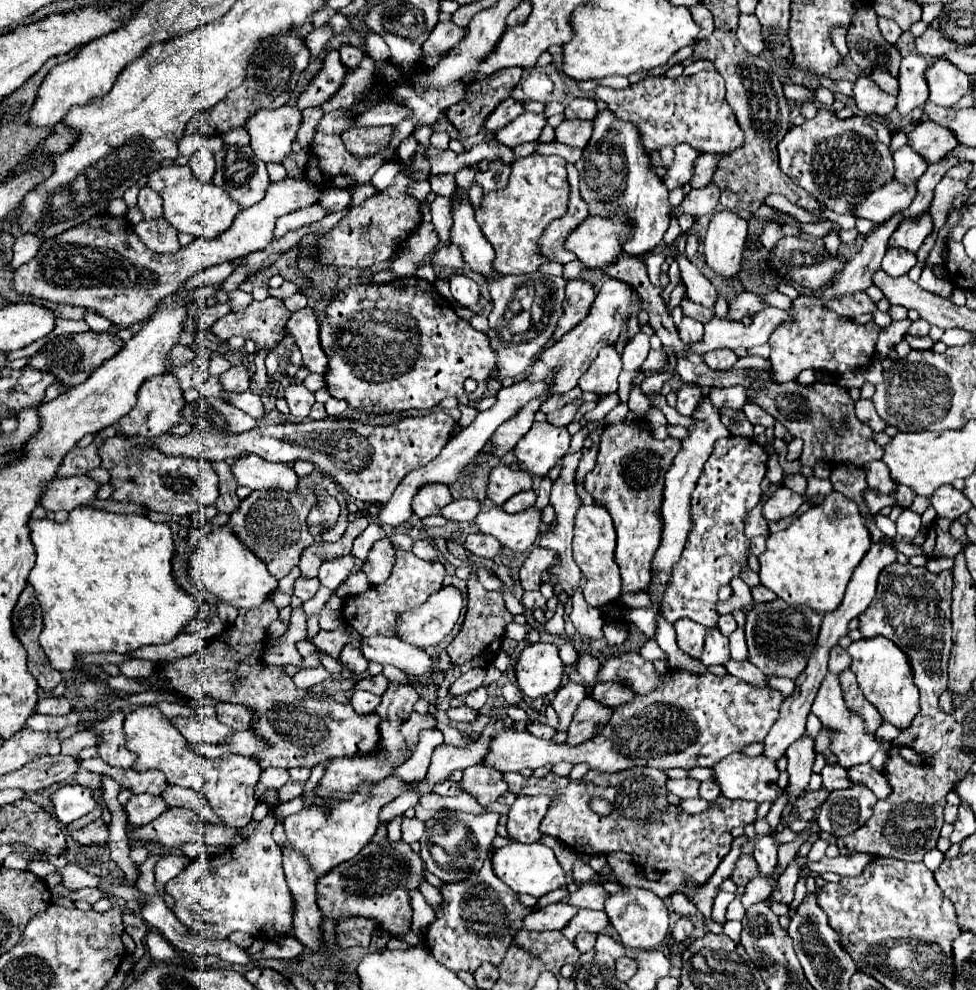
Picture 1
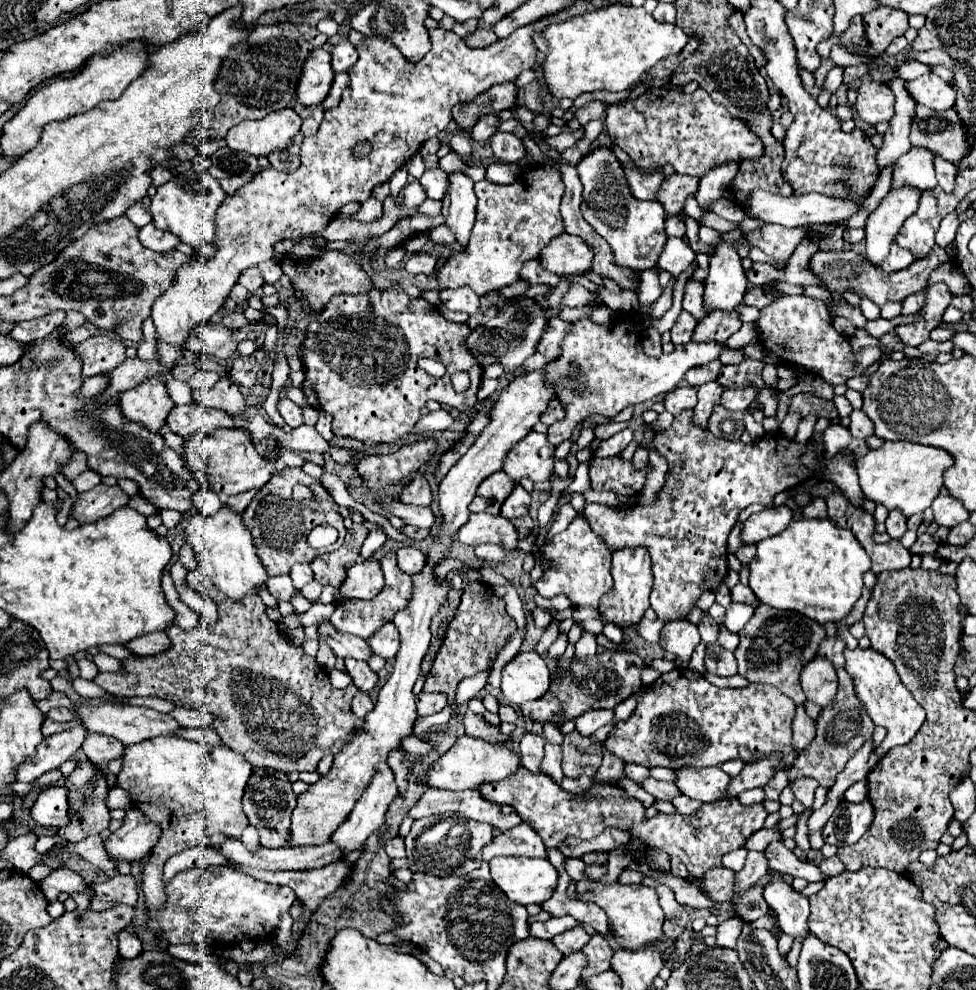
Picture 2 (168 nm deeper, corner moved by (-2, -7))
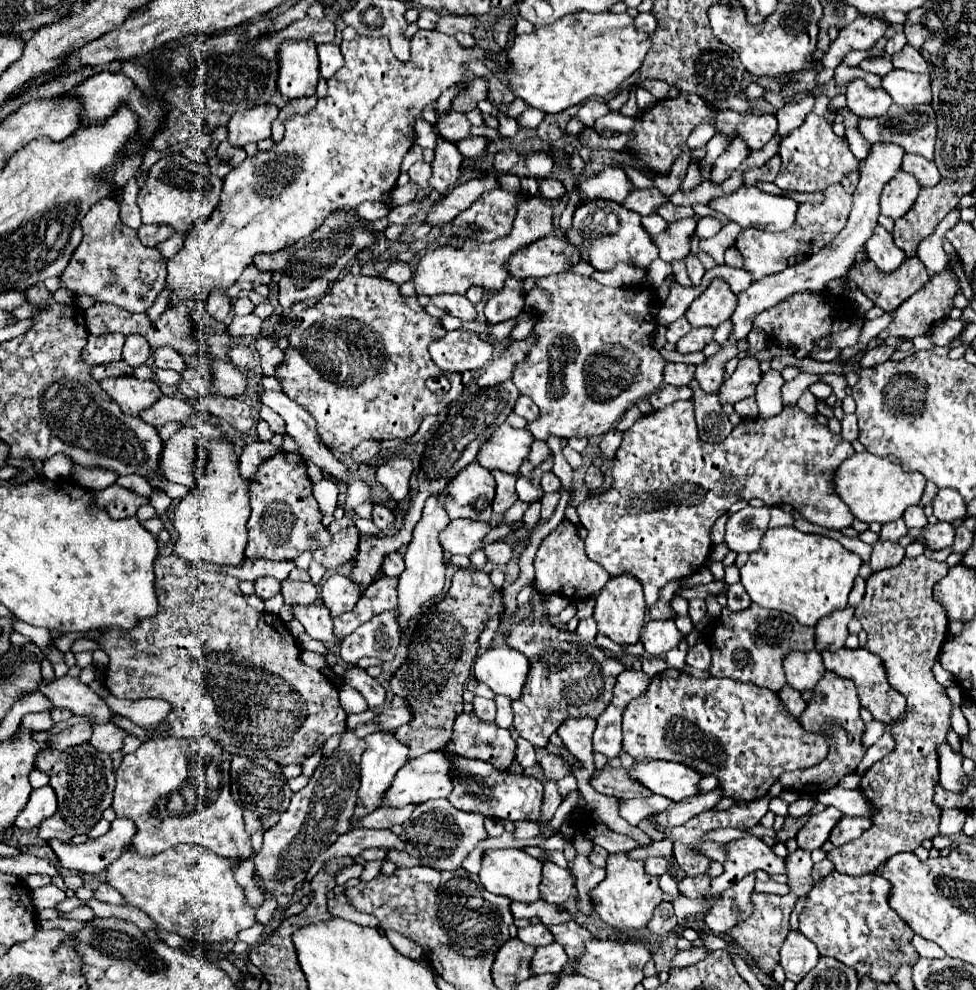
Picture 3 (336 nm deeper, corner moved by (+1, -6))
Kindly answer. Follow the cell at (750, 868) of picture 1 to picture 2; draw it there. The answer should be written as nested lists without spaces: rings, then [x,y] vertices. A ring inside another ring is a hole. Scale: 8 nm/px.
[[[720,866],[708,870],[702,880],[700,880],[700,892],[708,896],[712,902],[730,902],[734,898],[732,894],[732,884],[734,884],[734,872]]]

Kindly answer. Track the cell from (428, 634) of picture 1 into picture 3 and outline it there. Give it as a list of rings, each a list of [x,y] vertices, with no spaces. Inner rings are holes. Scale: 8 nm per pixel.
[[[397,608],[375,615],[341,641],[341,657],[347,663],[357,663],[361,657],[377,657],[391,661],[400,643]]]

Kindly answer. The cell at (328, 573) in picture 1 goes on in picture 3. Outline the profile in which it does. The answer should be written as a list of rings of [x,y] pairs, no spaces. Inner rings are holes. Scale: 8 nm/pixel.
[[[285,579],[281,583],[281,595],[283,595],[283,609],[279,613],[279,617],[289,623],[293,621],[293,611],[297,605],[307,605],[307,603],[315,603],[315,599],[319,597],[317,587],[309,581],[309,583],[301,583],[301,581],[289,581]]]

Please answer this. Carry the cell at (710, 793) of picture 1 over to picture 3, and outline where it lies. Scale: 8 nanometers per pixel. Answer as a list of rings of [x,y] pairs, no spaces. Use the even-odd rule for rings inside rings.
[[[651,795],[647,799],[631,799],[631,801],[621,803],[619,813],[623,819],[627,819],[631,825],[637,827],[643,817],[653,815],[653,811],[665,811],[671,803],[675,803],[675,801],[663,799],[659,795]]]

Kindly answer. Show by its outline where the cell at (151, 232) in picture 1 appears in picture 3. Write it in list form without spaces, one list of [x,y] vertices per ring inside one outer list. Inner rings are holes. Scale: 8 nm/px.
[[[141,225],[139,227],[139,239],[147,247],[157,247],[165,239],[169,239],[173,233],[175,231],[171,231],[171,227],[165,227],[165,225]]]

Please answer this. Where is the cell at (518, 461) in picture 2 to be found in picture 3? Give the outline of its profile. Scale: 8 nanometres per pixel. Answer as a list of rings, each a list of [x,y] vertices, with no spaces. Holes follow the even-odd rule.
[[[503,423],[479,449],[477,463],[491,471],[499,469],[517,475],[519,467],[529,457],[533,441],[535,437],[531,437],[527,429],[515,429],[509,423]]]

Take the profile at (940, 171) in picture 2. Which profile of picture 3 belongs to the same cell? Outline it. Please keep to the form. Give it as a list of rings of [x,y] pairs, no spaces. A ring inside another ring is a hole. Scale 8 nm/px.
[[[905,155],[901,169],[907,171],[907,173],[913,173],[923,187],[931,187],[931,185],[939,183],[939,179],[941,179],[939,169],[935,167],[935,163],[927,161],[919,155]]]

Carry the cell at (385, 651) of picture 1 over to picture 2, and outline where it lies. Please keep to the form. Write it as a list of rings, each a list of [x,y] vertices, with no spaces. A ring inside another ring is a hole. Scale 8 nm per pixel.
[[[332,622],[318,624],[318,636],[340,658],[356,658],[356,660],[368,660],[370,658],[370,648],[366,648],[366,642],[362,638],[336,630]]]

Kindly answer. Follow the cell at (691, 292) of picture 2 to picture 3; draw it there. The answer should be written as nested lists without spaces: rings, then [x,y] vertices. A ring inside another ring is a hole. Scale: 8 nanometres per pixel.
[[[689,253],[684,261],[687,267],[689,279],[691,279],[692,287],[699,287],[701,279],[703,279],[703,275],[705,275],[705,269],[703,269],[703,265],[701,265],[698,257],[692,253]]]

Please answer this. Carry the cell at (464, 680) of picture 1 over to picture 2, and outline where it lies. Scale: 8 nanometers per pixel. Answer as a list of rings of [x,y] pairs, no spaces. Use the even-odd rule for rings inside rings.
[[[420,692],[420,694],[416,696],[418,718],[436,714],[436,712],[440,712],[444,706],[446,706],[446,696],[442,696],[442,694],[426,694],[426,692]]]

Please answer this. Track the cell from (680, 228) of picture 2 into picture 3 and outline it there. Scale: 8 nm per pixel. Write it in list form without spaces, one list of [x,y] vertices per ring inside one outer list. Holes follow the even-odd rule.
[[[653,213],[653,215],[647,215],[647,217],[643,217],[643,227],[651,233],[651,235],[659,235],[659,233],[665,233],[667,231],[667,227],[669,227],[669,223],[661,217],[661,215],[657,215],[657,213]]]

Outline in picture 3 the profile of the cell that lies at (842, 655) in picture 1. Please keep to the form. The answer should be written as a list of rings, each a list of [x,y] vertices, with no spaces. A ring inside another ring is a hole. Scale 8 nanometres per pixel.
[[[845,607],[841,611],[833,611],[827,619],[821,619],[815,625],[815,649],[819,651],[837,651],[843,647],[849,631],[847,623],[853,617],[853,607]]]

